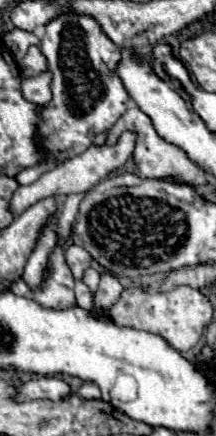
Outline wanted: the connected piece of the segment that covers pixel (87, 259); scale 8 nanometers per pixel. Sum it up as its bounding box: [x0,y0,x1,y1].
[65,244,91,280]

